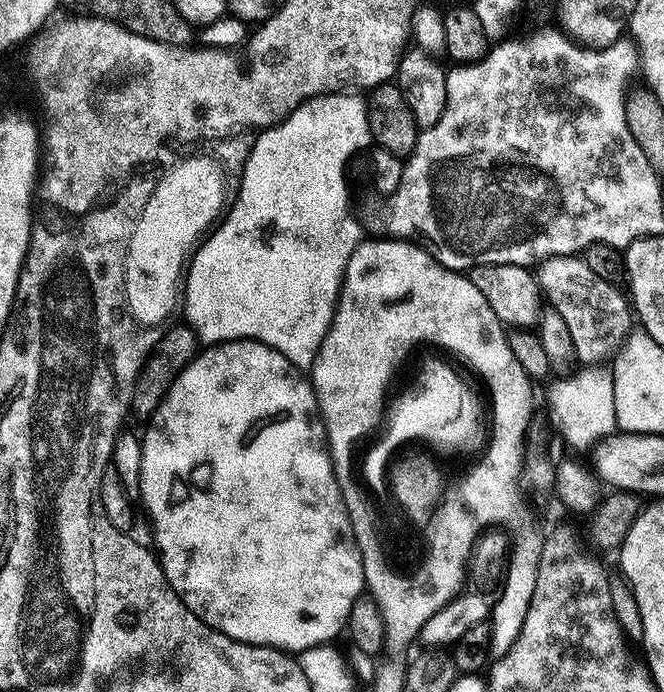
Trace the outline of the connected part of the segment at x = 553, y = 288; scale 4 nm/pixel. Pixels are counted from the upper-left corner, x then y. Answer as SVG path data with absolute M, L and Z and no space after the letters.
M576 254L551 256L549 260L540 261L534 275L536 283L540 285L543 299L547 303L548 300L552 303L553 310L560 315L560 320L564 323L565 330L568 331L567 339L571 343L575 359L580 359L581 365L584 366L604 366L624 347L625 340L634 328L634 312L625 293L623 296L610 281L603 280L586 261L580 259L584 258Z

